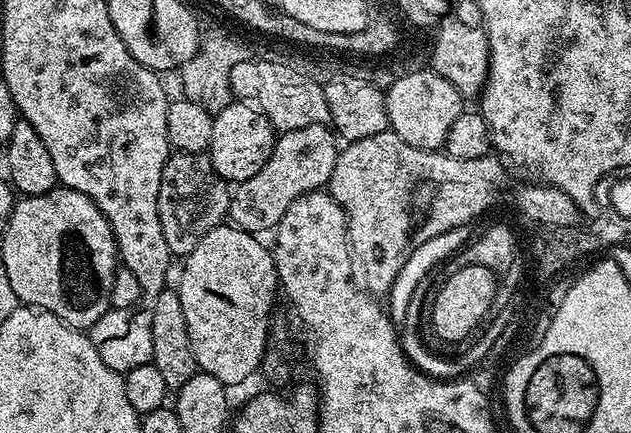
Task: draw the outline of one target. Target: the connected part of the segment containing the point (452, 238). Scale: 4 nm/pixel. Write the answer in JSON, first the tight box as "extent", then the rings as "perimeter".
{"extent":[386,225,472,378],"perimeter":[[[462,225],[456,227],[454,230],[448,230],[446,233],[438,234],[438,236],[423,242],[422,245],[410,255],[406,264],[403,265],[401,272],[395,277],[394,285],[391,286],[386,297],[386,303],[389,303],[387,303],[389,318],[394,324],[401,327],[398,334],[400,336],[400,347],[402,348],[404,355],[407,357],[409,363],[414,364],[424,375],[428,375],[432,378],[439,378],[441,376],[441,356],[433,353],[426,343],[425,345],[422,343],[416,326],[408,323],[403,327],[403,324],[408,317],[412,299],[422,281],[427,277],[428,273],[430,275],[435,270],[437,264],[446,261],[448,257],[461,250],[471,240],[472,236],[470,236],[470,231],[471,228],[469,226]]]}

